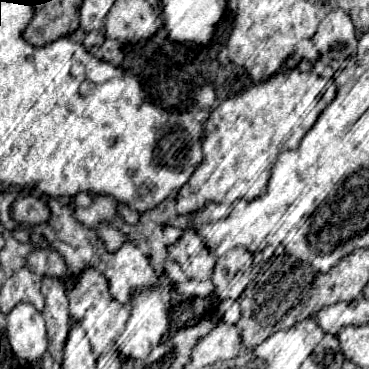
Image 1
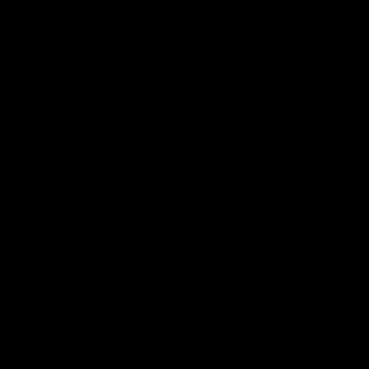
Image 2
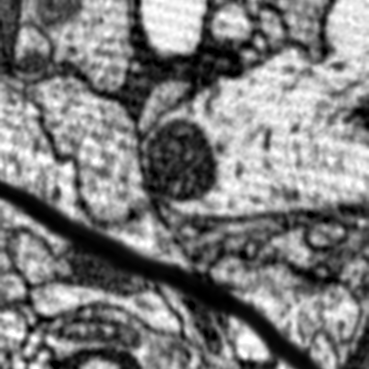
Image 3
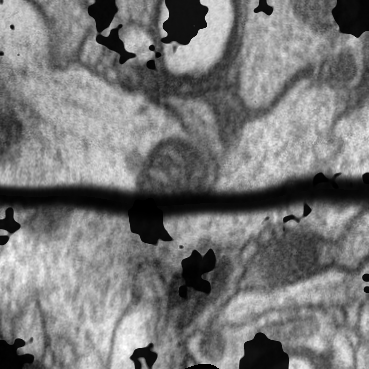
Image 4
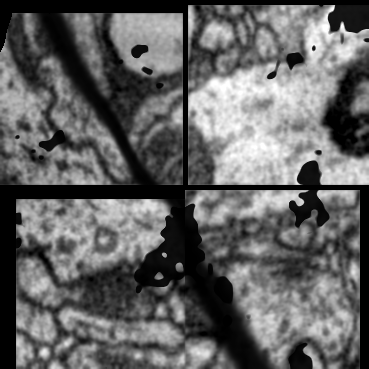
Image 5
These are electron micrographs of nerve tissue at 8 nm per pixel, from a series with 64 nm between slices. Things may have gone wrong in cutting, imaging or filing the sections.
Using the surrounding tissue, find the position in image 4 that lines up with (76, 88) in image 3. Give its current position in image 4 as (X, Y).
(291, 102)

